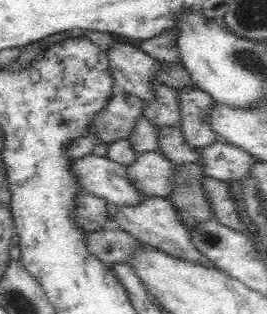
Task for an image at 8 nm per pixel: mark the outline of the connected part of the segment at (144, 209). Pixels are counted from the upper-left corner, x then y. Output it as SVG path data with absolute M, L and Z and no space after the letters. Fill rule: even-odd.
M144 196L143 202L139 206L119 206L110 205L112 224L116 228L126 230L143 244L149 244L151 247L159 249L161 252L204 266L205 268L217 268L215 263L207 259L199 249L195 248L193 239L191 238L191 229L186 227L175 209L175 205L167 198L159 198L158 196Z

